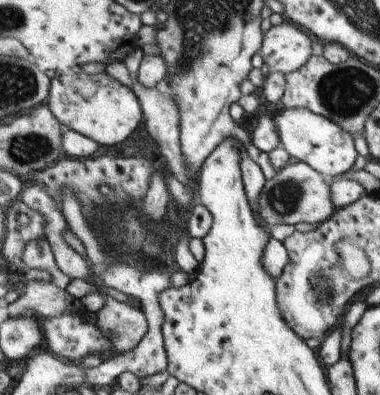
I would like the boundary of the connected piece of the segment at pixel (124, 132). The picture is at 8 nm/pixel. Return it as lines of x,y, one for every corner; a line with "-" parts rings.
67,72
54,77
52,82
46,104
54,116
68,129
89,137
97,144
116,146
144,125
144,112
137,94
105,72
95,75

